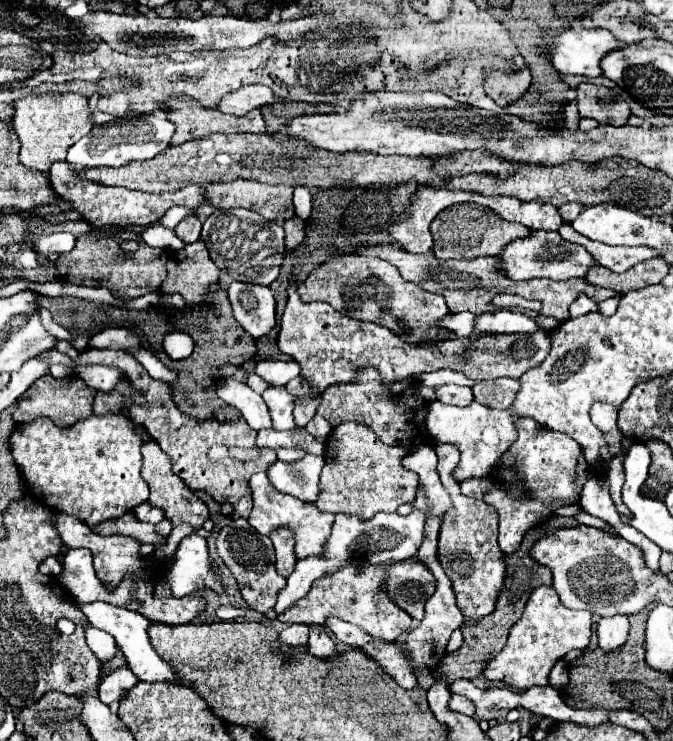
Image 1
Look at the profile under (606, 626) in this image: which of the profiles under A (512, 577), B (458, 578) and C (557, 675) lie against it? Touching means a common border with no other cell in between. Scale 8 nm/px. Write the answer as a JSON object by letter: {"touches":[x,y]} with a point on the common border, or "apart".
{"A":"apart","B":"apart","C":"apart"}

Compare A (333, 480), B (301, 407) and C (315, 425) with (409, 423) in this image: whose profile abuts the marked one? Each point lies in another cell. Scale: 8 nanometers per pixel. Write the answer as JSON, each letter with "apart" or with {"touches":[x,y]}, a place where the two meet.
{"A":{"touches":[373,433]},"B":{"touches":[320,402]},"C":{"touches":[325,419]}}

